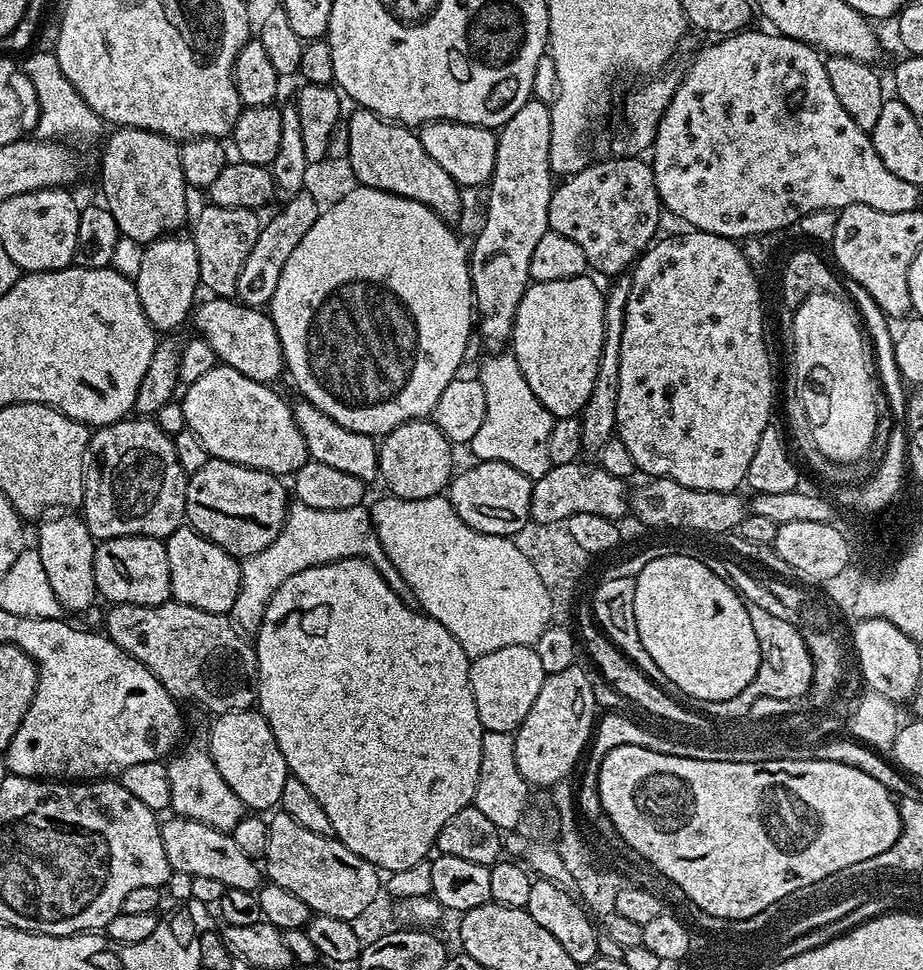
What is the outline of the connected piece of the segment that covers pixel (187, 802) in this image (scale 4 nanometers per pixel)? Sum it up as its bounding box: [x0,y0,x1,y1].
[167,739,246,833]

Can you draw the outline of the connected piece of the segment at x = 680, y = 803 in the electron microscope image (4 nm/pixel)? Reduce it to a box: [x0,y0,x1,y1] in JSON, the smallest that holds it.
[598,745,900,920]

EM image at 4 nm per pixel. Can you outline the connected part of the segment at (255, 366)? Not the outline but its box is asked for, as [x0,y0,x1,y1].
[194,298,285,385]

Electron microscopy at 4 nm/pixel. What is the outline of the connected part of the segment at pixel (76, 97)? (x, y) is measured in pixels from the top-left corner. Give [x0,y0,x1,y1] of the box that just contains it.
[22,51,102,142]

